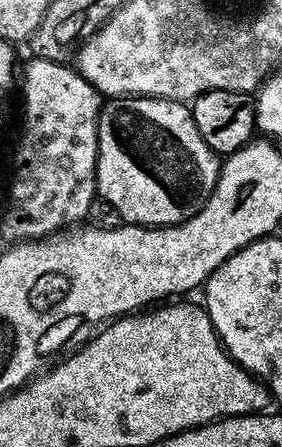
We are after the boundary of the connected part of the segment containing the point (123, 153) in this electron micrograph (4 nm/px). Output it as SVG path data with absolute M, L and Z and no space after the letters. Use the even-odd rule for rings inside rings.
M127 96L125 98L112 98L103 101L101 110L98 111L98 159L96 160L96 184L98 185L97 197L102 198L119 214L121 221L135 226L175 226L200 212L212 196L214 185L218 179L220 169L219 155L214 153L208 144L204 144L204 136L196 129L196 120L192 116L190 106L185 102L173 102L171 98L147 98L145 96Z

